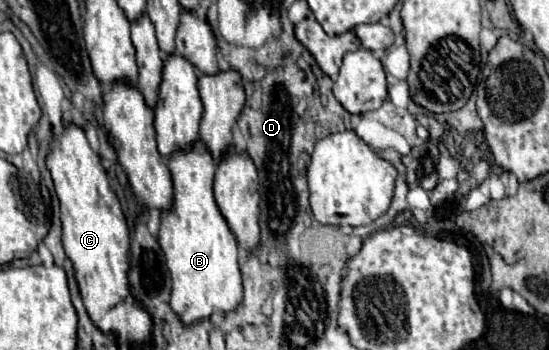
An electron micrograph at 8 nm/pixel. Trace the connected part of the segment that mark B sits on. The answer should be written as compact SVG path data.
M196 140L186 152L168 158L168 170L174 182L174 208L160 214L158 242L162 246L166 266L172 274L170 308L188 326L210 320L214 314L228 314L242 302L242 280L238 268L238 244L220 214L212 180L216 162Z

